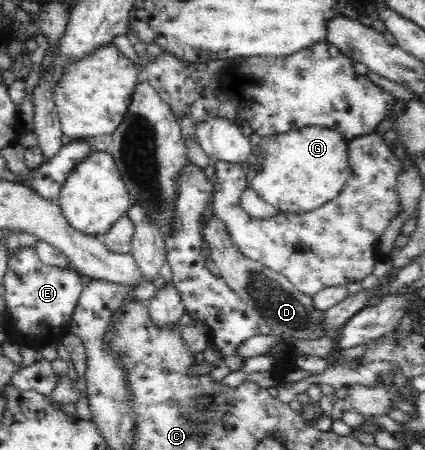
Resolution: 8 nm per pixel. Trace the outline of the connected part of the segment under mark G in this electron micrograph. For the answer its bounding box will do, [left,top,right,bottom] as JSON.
[248,126,347,213]

